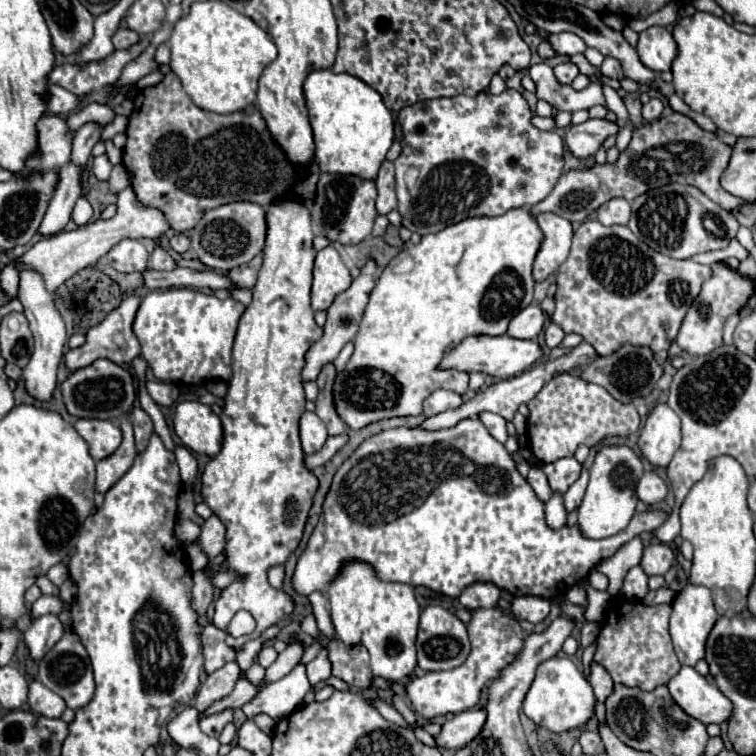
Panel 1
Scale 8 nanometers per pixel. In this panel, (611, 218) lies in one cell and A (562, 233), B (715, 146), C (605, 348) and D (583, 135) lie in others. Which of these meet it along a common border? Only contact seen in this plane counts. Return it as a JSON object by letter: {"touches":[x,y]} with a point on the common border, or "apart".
{"A":"apart","B":{"touches":[608,201]},"C":{"touches":[608,225]},"D":"apart"}

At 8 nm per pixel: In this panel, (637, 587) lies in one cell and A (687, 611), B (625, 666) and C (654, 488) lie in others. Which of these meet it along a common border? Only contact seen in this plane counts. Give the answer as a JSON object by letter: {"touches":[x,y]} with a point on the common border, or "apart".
{"A":"apart","B":{"touches":[629,599]},"C":"apart"}

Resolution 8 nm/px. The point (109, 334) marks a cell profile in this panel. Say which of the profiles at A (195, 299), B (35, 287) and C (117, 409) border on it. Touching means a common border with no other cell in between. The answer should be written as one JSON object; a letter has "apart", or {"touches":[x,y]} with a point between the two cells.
{"A":{"touches":[133,328]},"B":{"touches":[62,356]},"C":{"touches":[94,361]}}

